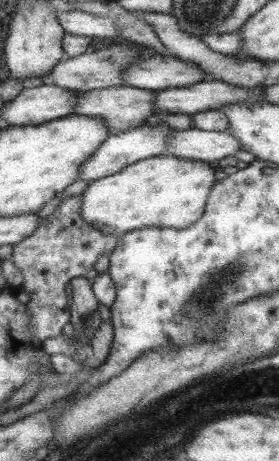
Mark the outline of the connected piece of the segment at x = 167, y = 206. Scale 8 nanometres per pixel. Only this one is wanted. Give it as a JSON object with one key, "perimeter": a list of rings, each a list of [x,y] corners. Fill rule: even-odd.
{"perimeter":[[[170,153],[144,159],[117,175],[92,182],[84,197],[86,219],[110,234],[127,234],[148,227],[188,229],[206,214],[220,168],[213,163],[183,159]]]}

